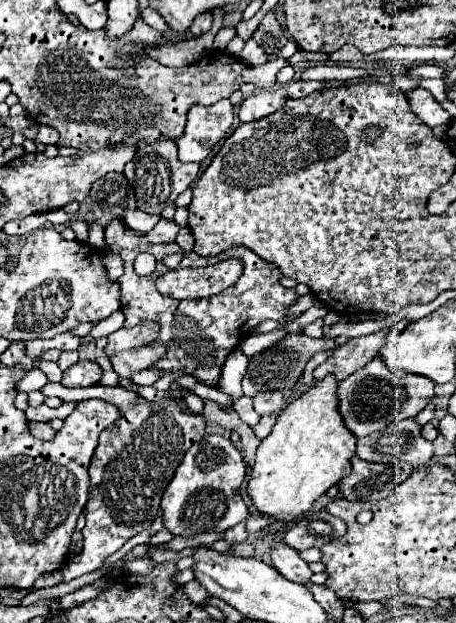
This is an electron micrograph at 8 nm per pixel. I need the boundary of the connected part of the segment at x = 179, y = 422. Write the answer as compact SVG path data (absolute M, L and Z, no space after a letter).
M47 382L43 388L45 396L57 396L63 402L83 400L83 398L103 398L115 404L121 418L105 428L99 436L97 452L93 454L89 476L89 500L87 500L87 524L83 528L85 546L81 556L69 560L63 566L63 582L77 576L89 574L105 564L105 560L115 554L129 538L149 528L159 512L161 496L165 486L181 464L185 452L191 444L199 442L205 434L205 418L187 408L185 400L175 400L165 396L157 402L149 402L139 394L125 388L65 388L61 382Z

